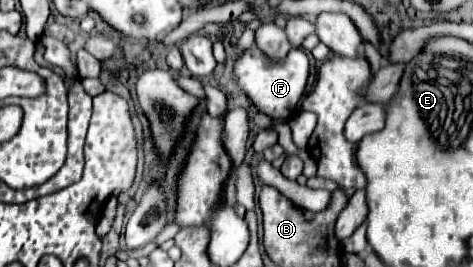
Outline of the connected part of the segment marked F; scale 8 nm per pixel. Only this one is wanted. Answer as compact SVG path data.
M253 48L237 58L233 74L235 74L235 84L251 96L257 110L261 110L263 114L275 120L287 120L289 116L295 114L297 102L305 92L305 84L309 76L309 58L301 48L293 48L293 54L287 54L281 62L269 62L265 54Z

